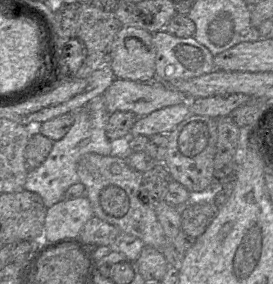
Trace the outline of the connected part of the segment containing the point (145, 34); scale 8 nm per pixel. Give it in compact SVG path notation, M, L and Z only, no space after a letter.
M137 25L122 26L117 33L108 64L116 78L151 81L156 78L153 33Z

